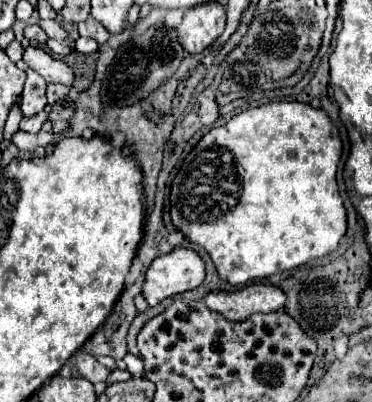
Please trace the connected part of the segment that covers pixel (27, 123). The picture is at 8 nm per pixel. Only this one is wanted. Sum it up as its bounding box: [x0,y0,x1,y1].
[20,111,48,133]

